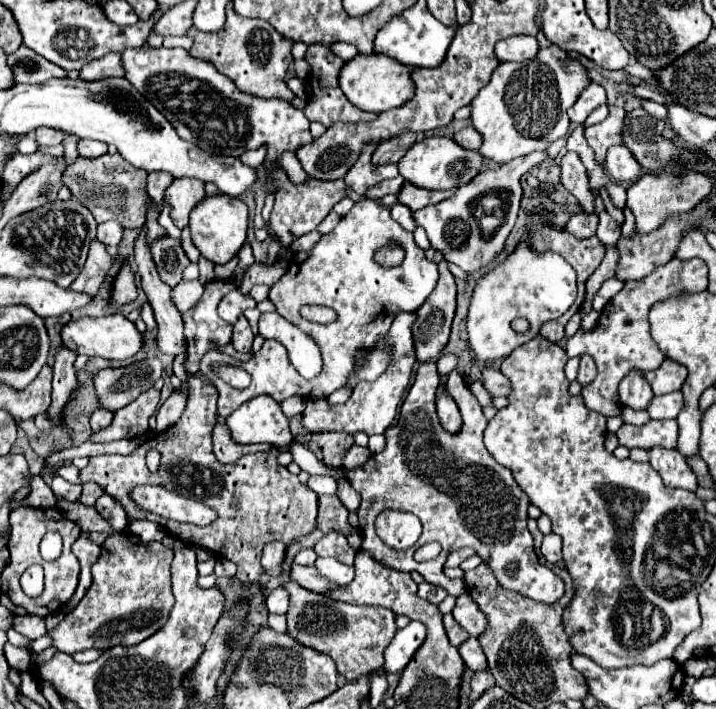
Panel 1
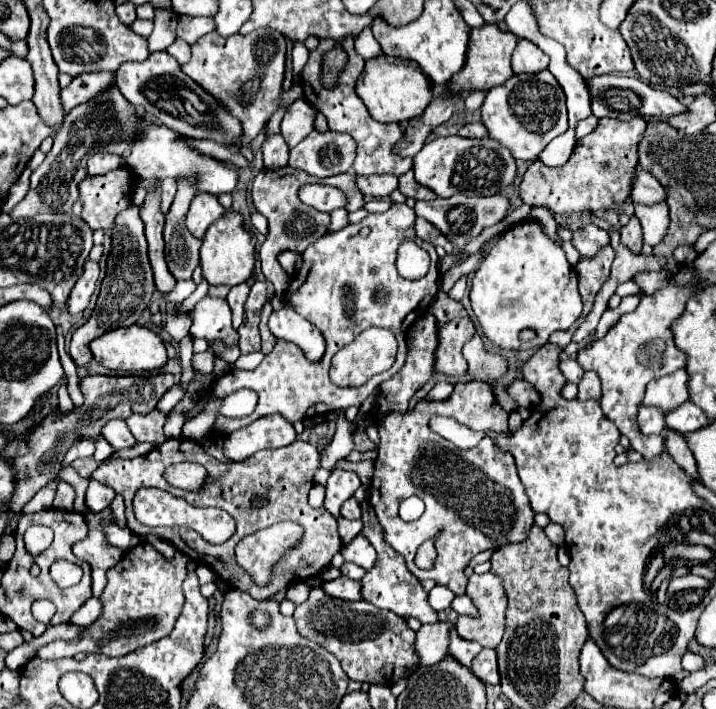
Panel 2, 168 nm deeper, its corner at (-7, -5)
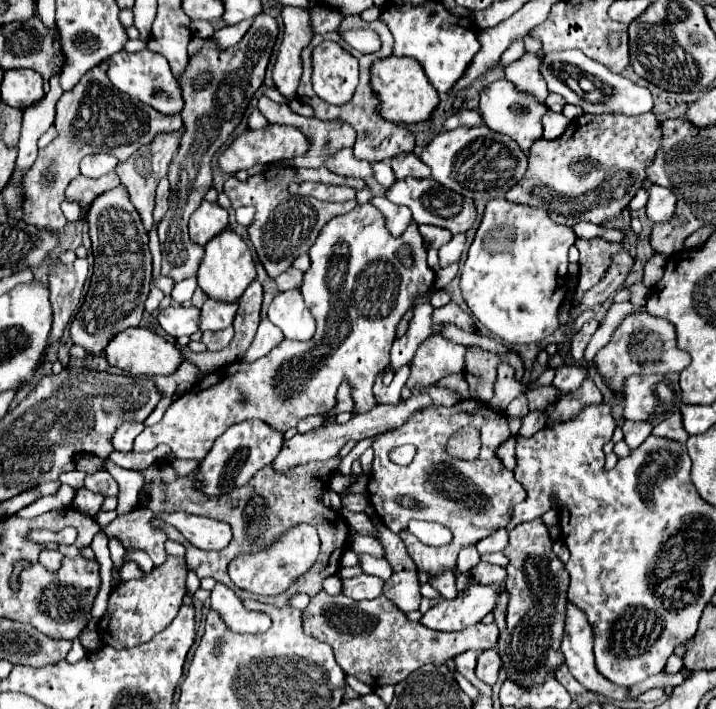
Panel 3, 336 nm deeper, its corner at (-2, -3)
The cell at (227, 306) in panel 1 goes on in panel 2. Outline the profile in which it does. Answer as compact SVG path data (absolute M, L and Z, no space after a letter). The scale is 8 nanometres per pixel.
M241 283L239 287L233 287L227 295L227 303L233 311L233 327L235 329L243 323L243 303L247 299L247 293L249 293L249 287L245 283Z

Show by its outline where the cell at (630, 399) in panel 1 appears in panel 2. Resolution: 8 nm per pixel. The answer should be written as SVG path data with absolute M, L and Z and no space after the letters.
M639 403L639 413L637 413L637 423L641 433L651 435L651 433L663 433L665 429L665 421L663 421L663 411L659 411L659 407L647 407L643 403Z

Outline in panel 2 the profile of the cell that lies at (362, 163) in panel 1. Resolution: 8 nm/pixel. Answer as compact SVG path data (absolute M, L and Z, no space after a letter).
M351 37L341 43L343 51L347 51L347 55L349 55L349 63L347 63L347 67L343 67L343 75L339 75L339 87L323 87L323 83L319 83L319 75L323 75L323 71L321 71L323 69L323 55L327 51L331 51L331 47L335 47L335 41L321 39L317 49L311 51L309 61L307 61L307 65L303 69L303 75L301 75L301 87L303 87L305 99L319 113L325 115L325 119L329 123L329 129L349 133L357 141L357 159L355 159L355 165L353 165L357 175L403 175L403 173L407 173L413 167L413 161L403 159L403 157L399 157L391 151L393 145L397 143L397 139L403 135L401 127L397 123L379 123L379 121L375 121L367 113L363 101L355 93L355 81L361 75L365 61L363 61L363 57L359 57L355 53Z

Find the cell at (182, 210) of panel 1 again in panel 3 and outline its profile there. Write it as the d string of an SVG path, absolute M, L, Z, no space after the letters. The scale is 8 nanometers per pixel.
M202 201L198 211L192 213L188 227L190 227L190 239L196 245L204 247L210 239L214 239L228 227L228 211L222 209L218 203Z

